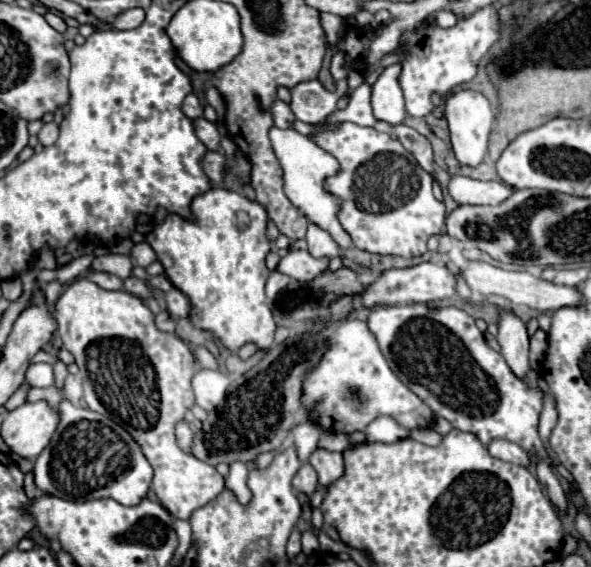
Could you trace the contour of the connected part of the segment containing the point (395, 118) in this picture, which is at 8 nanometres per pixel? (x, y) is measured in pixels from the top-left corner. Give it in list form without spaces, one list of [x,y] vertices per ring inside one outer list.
[[[394,63],[390,67],[386,67],[374,87],[372,87],[372,109],[376,119],[382,119],[390,125],[398,125],[404,121],[406,117],[406,109],[404,109],[404,97],[402,97],[402,87],[398,85],[398,77],[400,77],[402,65]]]

